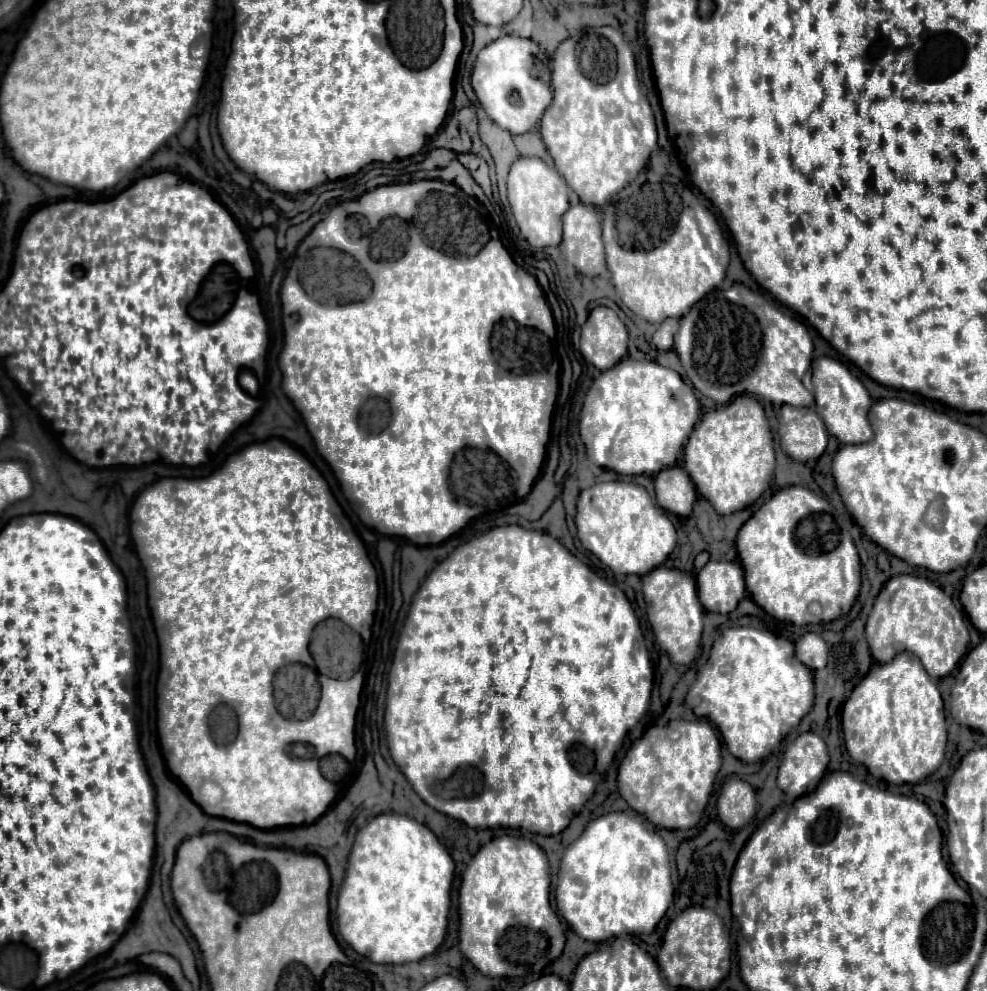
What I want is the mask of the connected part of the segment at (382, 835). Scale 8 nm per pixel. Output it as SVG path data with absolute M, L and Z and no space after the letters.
M379 814L357 836L349 854L345 882L339 892L337 922L343 940L361 956L375 964L405 964L417 962L433 954L447 934L453 860L437 836L417 820L401 814Z

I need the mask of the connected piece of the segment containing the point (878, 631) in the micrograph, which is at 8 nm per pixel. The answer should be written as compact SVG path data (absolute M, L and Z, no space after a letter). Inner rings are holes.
M911 574L893 576L885 582L869 614L865 636L877 662L891 662L899 652L907 650L921 660L931 678L947 676L965 656L969 646L969 628L963 612L959 614L951 598L945 596L937 584ZM949 626L955 626L955 630L961 632L961 638L953 638Z

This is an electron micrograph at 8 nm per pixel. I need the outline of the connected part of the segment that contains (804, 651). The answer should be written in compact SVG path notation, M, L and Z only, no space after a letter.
M809 632L805 634L803 638L797 640L795 644L795 656L801 664L805 664L807 668L811 670L817 670L817 668L825 668L827 664L827 642L815 634L815 632Z

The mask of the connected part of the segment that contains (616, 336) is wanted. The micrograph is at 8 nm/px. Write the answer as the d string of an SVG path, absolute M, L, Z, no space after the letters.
M611 308L591 310L581 330L581 354L599 370L609 370L627 356L627 328Z

